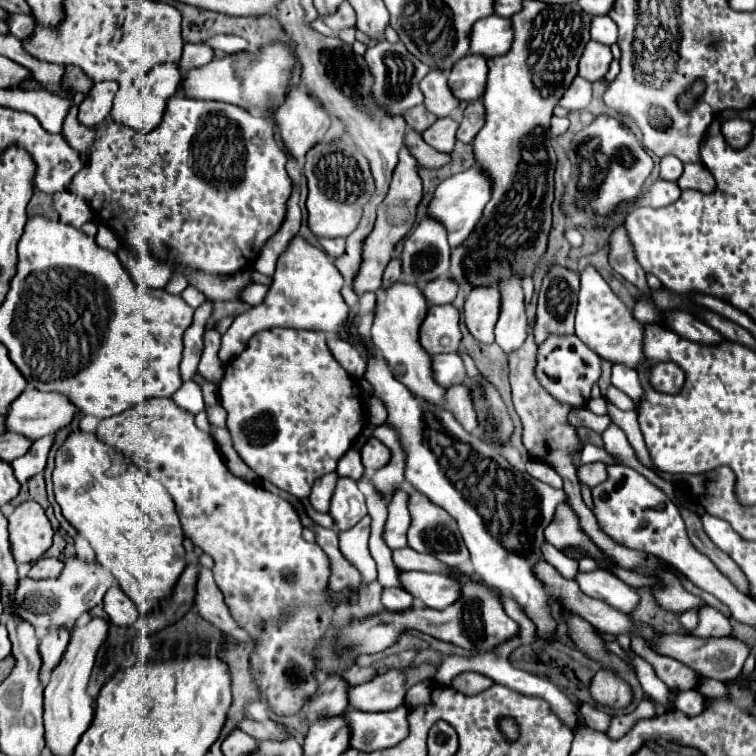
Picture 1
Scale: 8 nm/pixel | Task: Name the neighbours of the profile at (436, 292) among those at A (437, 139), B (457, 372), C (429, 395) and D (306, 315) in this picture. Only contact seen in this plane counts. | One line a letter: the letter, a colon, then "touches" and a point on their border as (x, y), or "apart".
A: apart
B: apart
C: touches (424, 297)
D: apart

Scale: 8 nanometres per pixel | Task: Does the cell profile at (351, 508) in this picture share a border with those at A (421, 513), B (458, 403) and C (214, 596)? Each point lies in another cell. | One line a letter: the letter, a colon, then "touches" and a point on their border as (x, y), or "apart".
A: apart
B: apart
C: apart

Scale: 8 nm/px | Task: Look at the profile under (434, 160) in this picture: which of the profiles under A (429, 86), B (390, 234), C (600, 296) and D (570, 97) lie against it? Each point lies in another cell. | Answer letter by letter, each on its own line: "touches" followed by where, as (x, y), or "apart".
A: apart
B: touches (412, 154)
C: apart
D: apart

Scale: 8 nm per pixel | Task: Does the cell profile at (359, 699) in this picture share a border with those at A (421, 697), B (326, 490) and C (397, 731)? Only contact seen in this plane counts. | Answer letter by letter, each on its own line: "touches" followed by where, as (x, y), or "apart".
A: touches (404, 695)
B: apart
C: touches (375, 711)

